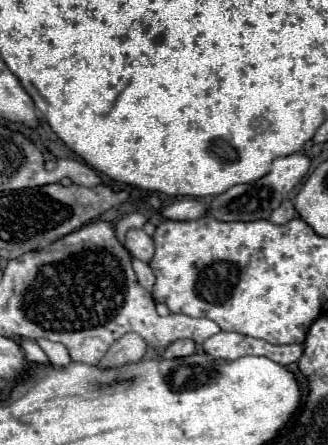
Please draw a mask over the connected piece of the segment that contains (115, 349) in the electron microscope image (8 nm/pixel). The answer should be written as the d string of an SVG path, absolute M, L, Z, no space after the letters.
M135 332L125 334L121 340L117 340L109 352L103 356L103 360L99 362L99 368L119 368L131 362L139 362L143 358L147 350L147 344L143 342L141 336L137 336Z

